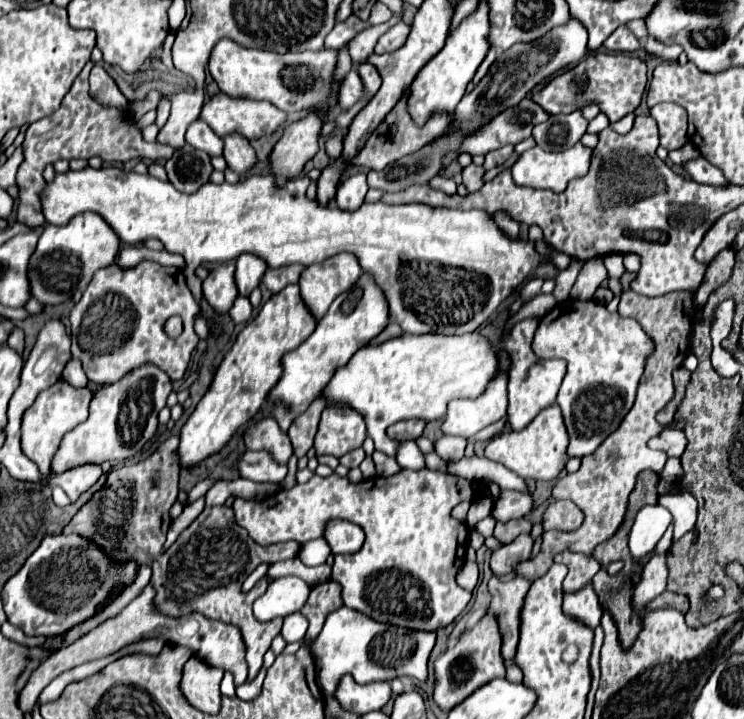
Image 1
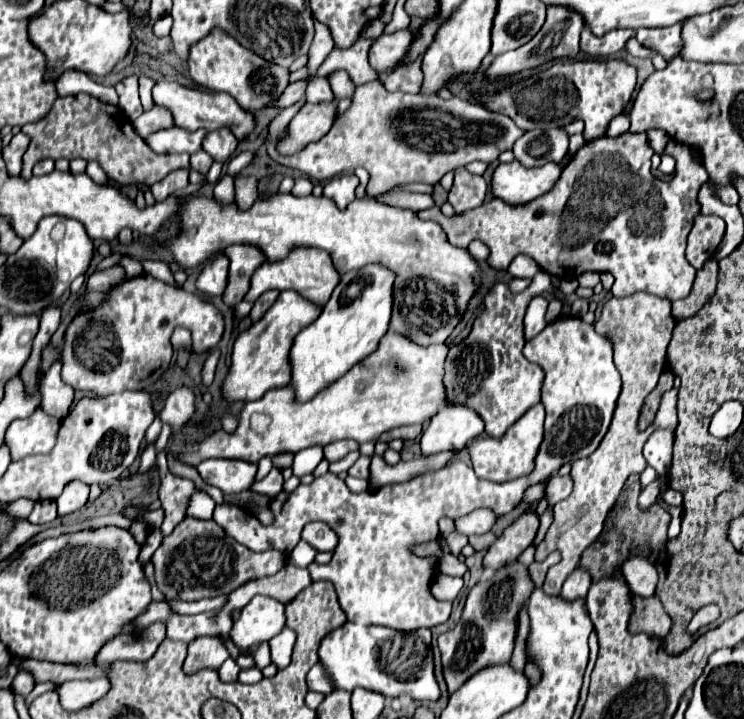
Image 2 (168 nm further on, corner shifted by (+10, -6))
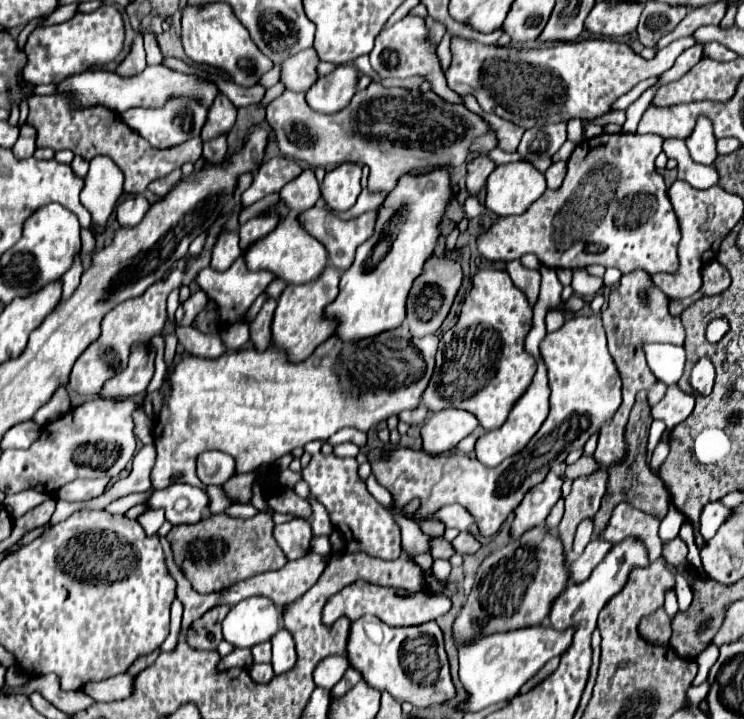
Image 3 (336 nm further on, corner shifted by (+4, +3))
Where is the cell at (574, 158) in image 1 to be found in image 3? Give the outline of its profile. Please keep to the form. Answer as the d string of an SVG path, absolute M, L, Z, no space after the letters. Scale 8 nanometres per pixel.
M530 163L498 165L486 181L486 207L500 217L522 215L544 191L544 175Z

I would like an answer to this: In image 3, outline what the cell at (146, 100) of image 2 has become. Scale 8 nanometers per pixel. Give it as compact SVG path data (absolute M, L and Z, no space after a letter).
M144 27L142 33L144 33L144 47L146 47L146 61L148 61L148 65L160 65L162 53L160 53L160 47L158 47L154 31Z

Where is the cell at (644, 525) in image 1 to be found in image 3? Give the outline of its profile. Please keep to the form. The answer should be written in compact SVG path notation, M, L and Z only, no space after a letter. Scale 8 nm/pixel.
M658 441L654 453L652 453L652 469L660 469L662 461L668 457L668 441Z

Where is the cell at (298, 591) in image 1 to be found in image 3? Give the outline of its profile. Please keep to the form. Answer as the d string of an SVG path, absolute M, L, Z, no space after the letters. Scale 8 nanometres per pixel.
M250 597L230 609L222 621L222 635L234 647L254 647L270 641L280 629L280 611L266 597Z

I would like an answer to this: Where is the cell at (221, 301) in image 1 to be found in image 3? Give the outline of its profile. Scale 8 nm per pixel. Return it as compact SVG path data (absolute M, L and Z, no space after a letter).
M224 231L216 239L212 251L212 263L210 263L216 271L226 271L242 255L242 249L238 247L238 239L240 239L238 231Z

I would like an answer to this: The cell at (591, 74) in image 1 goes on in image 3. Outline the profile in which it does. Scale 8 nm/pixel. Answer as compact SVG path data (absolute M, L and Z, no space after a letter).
M454 37L450 41L452 61L444 75L452 91L456 91L458 95L474 95L478 105L484 109L484 113L496 113L498 117L506 121L512 121L524 129L530 129L530 127L544 127L546 123L568 121L572 117L594 119L594 117L604 115L620 95L630 91L642 79L656 77L668 71L674 65L676 57L696 43L698 41L694 37L682 37L670 43L668 47L658 49L656 57L646 61L638 53L634 53L626 43L612 41L612 39L582 39L582 41L572 41L572 43L560 43L554 47L524 49L524 47L512 47L512 45L510 47L482 45L478 41Z

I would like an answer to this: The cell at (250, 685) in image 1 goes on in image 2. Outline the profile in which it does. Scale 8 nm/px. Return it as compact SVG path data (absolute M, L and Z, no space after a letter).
M250 668L250 670L240 670L238 682L242 684L256 684L262 680L262 672L258 668Z

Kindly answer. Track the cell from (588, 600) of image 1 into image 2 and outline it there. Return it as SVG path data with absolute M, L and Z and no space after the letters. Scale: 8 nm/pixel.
M578 568L566 578L560 596L562 596L562 600L568 600L568 602L584 600L588 594L588 588L590 588L590 574L584 572L582 568Z

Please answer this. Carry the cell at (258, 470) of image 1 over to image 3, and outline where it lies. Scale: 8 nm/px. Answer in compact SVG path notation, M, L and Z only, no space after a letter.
M204 451L196 459L196 475L204 485L222 485L234 473L234 459L226 453Z

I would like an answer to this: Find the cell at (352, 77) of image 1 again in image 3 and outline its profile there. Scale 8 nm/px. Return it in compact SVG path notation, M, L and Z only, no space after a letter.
M312 47L300 51L298 55L292 55L284 63L280 63L280 83L284 83L284 87L290 91L308 91L318 77L318 63L318 55Z

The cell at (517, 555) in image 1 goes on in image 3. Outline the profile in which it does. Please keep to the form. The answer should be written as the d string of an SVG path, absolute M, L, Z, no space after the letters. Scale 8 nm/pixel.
M550 471L546 475L546 479L532 487L522 503L518 505L518 509L514 511L516 517L512 521L512 537L520 537L522 531L528 531L540 523L544 523L544 519L548 517L550 509L554 507L554 503L560 499L560 489L562 489L562 475L558 475L556 471Z

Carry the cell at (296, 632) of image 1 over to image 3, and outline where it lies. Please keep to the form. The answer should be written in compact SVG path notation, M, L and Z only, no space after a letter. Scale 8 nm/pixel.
M280 629L272 639L272 669L274 675L282 675L290 671L296 663L296 649L294 649L294 639L286 629Z

